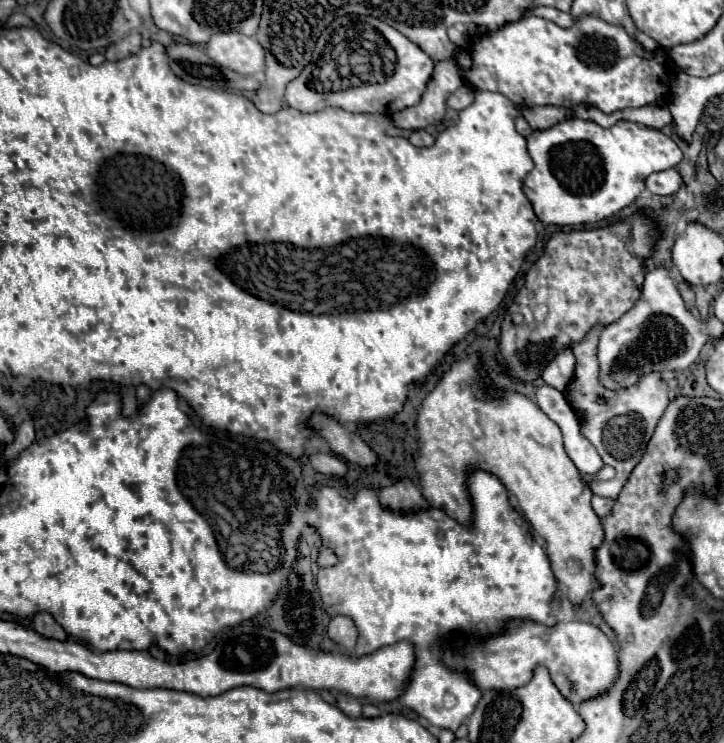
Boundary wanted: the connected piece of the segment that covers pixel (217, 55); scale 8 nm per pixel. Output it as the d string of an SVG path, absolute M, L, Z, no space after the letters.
M216 33L206 45L206 53L226 69L244 75L258 75L266 69L264 47L242 33Z

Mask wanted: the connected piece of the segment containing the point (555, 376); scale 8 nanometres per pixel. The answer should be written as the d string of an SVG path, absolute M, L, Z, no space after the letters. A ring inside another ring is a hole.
M564 347L562 351L558 351L554 355L554 359L542 369L542 379L544 383L556 387L556 389L564 389L564 385L570 381L572 377L572 369L576 367L576 359L572 355L572 349Z

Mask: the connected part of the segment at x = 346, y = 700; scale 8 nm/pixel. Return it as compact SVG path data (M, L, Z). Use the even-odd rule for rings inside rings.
M338 695L338 707L348 715L348 717L362 717L362 705L356 697L352 695Z

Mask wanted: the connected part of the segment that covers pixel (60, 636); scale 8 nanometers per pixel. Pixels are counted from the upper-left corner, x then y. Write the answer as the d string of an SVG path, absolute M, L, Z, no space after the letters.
M36 613L34 621L32 621L32 627L34 627L36 633L40 633L48 639L56 639L56 641L66 641L68 639L68 633L48 613Z

